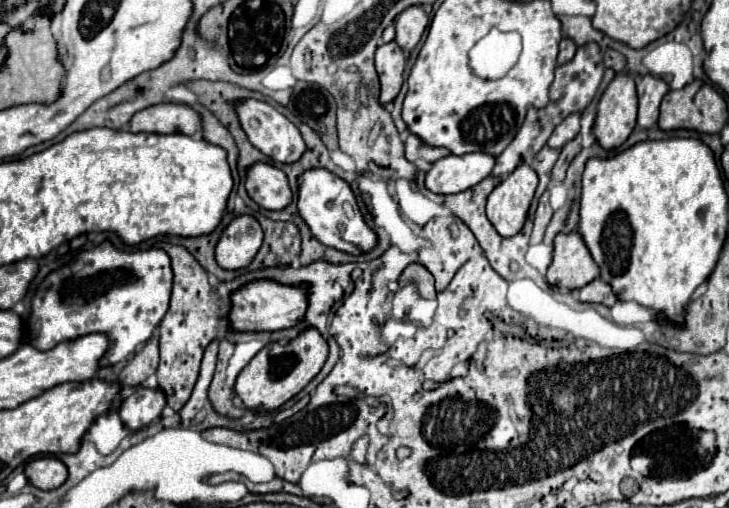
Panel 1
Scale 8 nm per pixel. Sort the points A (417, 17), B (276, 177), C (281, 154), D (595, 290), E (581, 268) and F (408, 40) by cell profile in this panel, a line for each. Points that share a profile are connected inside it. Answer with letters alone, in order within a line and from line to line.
A F
B
C
D
E

